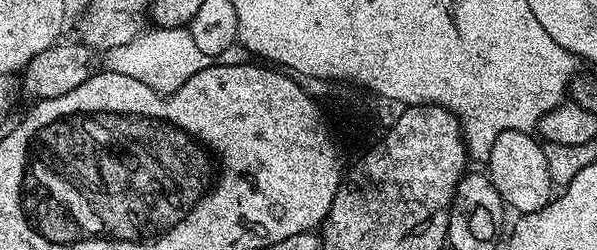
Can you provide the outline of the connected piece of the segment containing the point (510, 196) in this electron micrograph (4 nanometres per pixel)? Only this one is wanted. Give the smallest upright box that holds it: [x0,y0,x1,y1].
[488,130,552,215]

